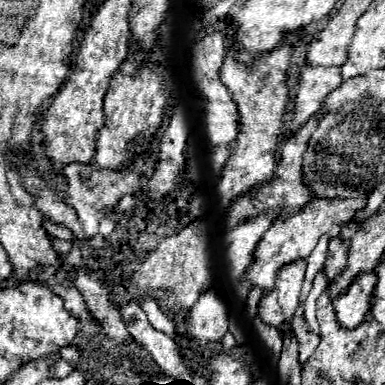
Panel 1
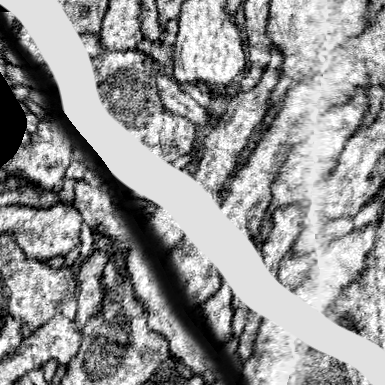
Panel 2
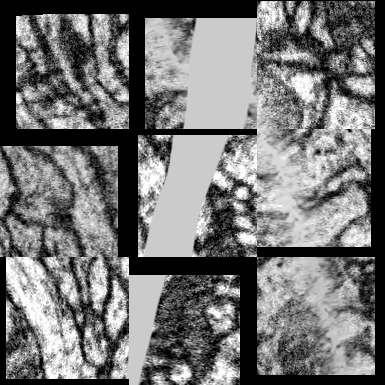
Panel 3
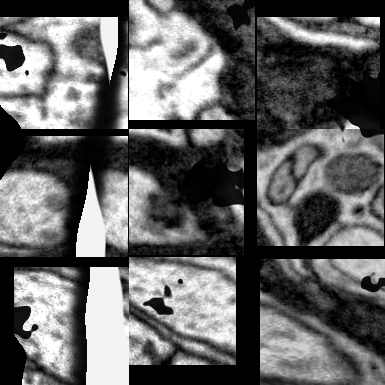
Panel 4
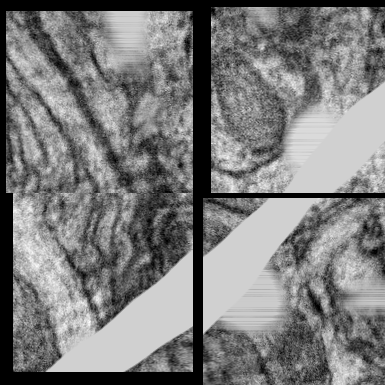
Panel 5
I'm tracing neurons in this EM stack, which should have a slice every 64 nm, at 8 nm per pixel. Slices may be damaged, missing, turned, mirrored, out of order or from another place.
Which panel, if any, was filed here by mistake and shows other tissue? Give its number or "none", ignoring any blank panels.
4

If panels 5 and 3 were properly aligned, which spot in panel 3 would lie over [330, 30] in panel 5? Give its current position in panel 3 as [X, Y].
[326, 39]

